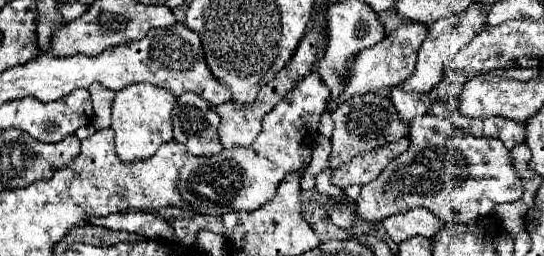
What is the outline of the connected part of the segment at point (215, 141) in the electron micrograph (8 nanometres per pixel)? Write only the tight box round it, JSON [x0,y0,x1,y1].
[173,93,223,155]

